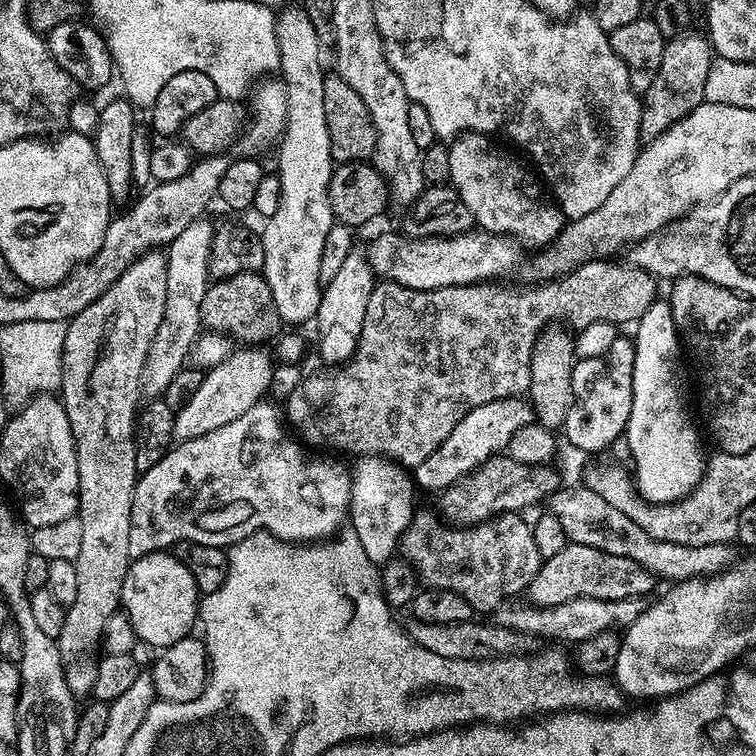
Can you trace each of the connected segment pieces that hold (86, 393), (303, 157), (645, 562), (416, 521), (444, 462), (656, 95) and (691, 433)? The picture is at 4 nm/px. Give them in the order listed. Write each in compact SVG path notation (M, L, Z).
M153 250L144 256L139 256L133 264L124 271L86 310L82 310L72 320L67 321L68 329L66 330L66 342L62 350L62 366L60 367L60 387L58 389L59 399L62 401L66 410L66 418L70 418L70 430L74 434L74 446L76 447L76 457L78 458L78 494L80 495L80 506L78 515L82 522L82 543L78 549L78 558L75 560L76 573L78 574L78 594L72 604L67 605L64 613L64 625L62 634L56 641L62 666L66 674L66 686L70 686L73 696L77 698L87 697L94 686L94 678L98 678L98 668L102 659L102 641L104 638L104 627L106 621L117 612L120 608L120 591L122 582L126 578L126 570L130 561L133 559L130 554L130 514L132 513L132 503L134 502L134 486L138 479L136 470L136 421L138 419L138 409L142 404L142 393L140 383L142 382L142 370L146 366L146 354L150 354L150 342L154 342L154 334L158 334L158 325L162 322L162 310L166 310L166 262L167 255L163 251Z
M303 7L286 8L276 18L278 50L280 51L278 72L288 94L288 121L278 145L278 151L280 151L278 175L282 194L278 202L278 210L274 210L274 214L267 217L265 224L268 225L262 228L260 241L264 251L262 275L274 294L274 306L278 310L281 321L288 325L304 324L307 320L309 323L318 310L322 291L318 262L322 258L322 246L326 242L326 234L330 234L334 223L328 201L328 187L330 186L334 161L330 150L330 130L326 130L326 106L322 106L322 90L324 89L326 69L324 69L323 62L320 61L321 37L317 33L314 22L310 22L310 18L305 14Z
M587 486L566 488L552 493L550 511L554 514L554 518L558 518L558 522L562 522L562 530L566 530L571 543L594 546L606 554L630 558L638 562L638 566L646 566L646 570L650 570L653 576L661 581L679 582L715 576L716 573L731 568L738 559L738 553L732 549L731 543L682 546L650 538L650 534L646 534L646 530L642 530L638 522L622 514L618 506L610 506L610 502L606 502L606 498L602 498L593 488Z
M435 511L420 512L413 515L407 530L400 539L399 555L416 571L417 577L427 587L450 590L464 596L470 602L473 613L495 613L501 604L507 604L527 589L528 583L538 574L542 563L538 546L534 543L531 523L523 515L503 512L493 520L475 524L472 528L461 528L445 522Z
M513 398L511 400L495 400L486 402L486 406L474 406L470 414L446 434L446 442L426 458L414 470L414 484L417 489L425 488L428 492L439 494L445 488L458 482L464 476L469 476L475 468L480 468L494 456L499 456L507 449L510 438L527 424L533 423L534 413L531 403L524 398Z
M695 30L681 32L665 41L658 75L650 84L650 89L642 94L640 135L645 141L658 138L658 134L674 126L674 122L686 118L690 110L696 109L705 101L706 77L713 59L712 45L707 35L701 31L700 33Z
M658 298L650 306L650 310L646 310L646 314L642 314L642 318L635 321L636 336L631 337L632 345L634 346L634 386L632 387L632 405L630 406L630 418L626 429L626 441L628 440L628 452L632 455L632 464L630 463L631 471L634 473L634 483L636 491L640 493L643 500L647 500L650 504L674 504L677 500L682 500L688 496L698 486L698 482L704 476L706 467L706 455L700 449L700 436L696 433L696 424L692 421L692 416L688 413L688 400L684 397L684 376L680 373L680 346L682 348L681 333L676 330L674 322L674 314L670 310L667 299Z

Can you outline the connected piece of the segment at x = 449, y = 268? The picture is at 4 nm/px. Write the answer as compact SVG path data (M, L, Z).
M395 230L374 237L372 245L366 248L366 255L377 278L414 290L438 290L446 286L499 281L499 276L508 276L516 267L516 271L521 267L525 259L523 251L519 240L483 230L434 237L410 237Z

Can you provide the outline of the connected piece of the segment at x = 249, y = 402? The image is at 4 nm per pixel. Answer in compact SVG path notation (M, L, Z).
M244 348L233 351L220 365L207 369L202 386L198 386L194 398L175 411L173 437L177 441L193 440L202 434L210 434L210 430L226 426L226 422L234 422L234 418L242 418L246 410L269 395L273 367L273 357L267 351Z

